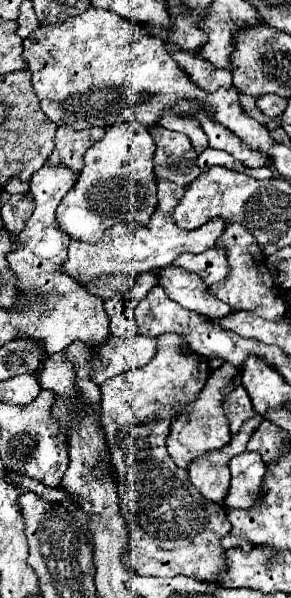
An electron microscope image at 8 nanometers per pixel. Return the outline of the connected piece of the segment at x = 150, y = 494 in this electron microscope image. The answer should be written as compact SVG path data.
M165 333L159 337L157 355L135 371L125 371L121 375L105 381L101 389L101 425L105 431L105 439L109 445L111 465L115 471L115 483L119 493L119 509L127 521L129 541L133 543L135 555L135 573L139 575L155 575L155 577L175 577L187 575L201 581L211 581L217 577L221 569L225 569L225 549L221 547L221 539L231 531L231 523L227 519L227 511L205 499L187 479L187 469L175 465L165 447L165 437L169 431L169 421L193 401L197 391L205 385L209 375L209 363L205 357L199 357L185 345L183 337L175 337L175 333Z

